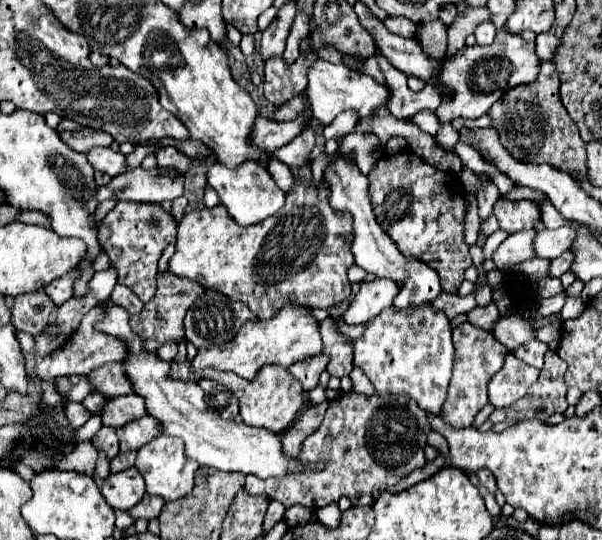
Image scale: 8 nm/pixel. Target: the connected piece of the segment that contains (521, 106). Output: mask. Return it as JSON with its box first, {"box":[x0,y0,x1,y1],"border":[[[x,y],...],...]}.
{"box":[489,61,585,177],"border":[[[541,61],[541,71],[535,83],[513,87],[489,109],[493,127],[501,135],[503,147],[521,161],[549,163],[565,173],[577,173],[585,177],[585,143],[577,131],[577,125],[567,115],[559,99],[559,77],[551,61]]]}

